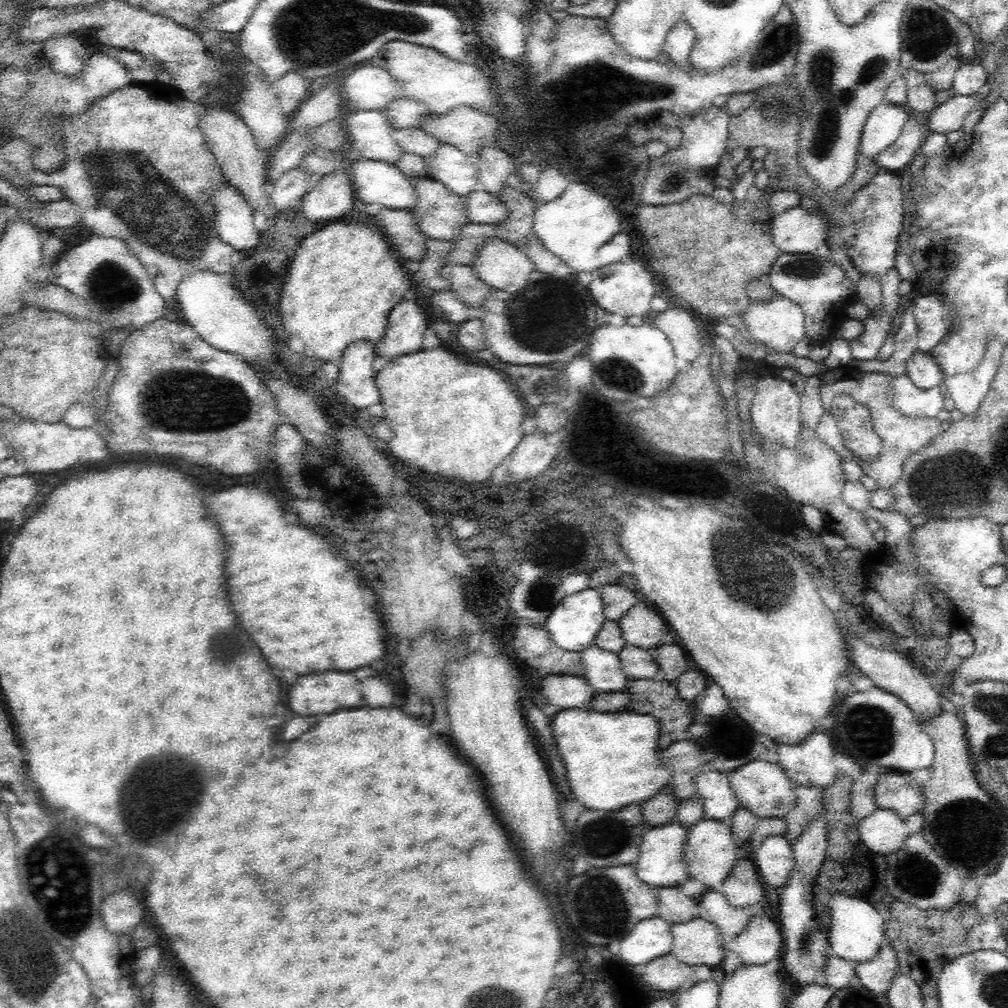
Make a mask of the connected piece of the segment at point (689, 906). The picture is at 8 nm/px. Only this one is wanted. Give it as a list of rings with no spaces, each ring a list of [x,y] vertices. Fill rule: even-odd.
[[[660,888],[658,892],[658,918],[664,918],[672,924],[686,924],[696,918],[698,902],[684,896],[678,888]]]

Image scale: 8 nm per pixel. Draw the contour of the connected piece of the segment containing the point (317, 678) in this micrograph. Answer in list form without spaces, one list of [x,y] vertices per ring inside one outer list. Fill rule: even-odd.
[[[316,672],[308,676],[300,676],[288,690],[288,706],[292,712],[302,716],[314,714],[330,714],[338,708],[354,708],[362,704],[360,682],[352,672]]]

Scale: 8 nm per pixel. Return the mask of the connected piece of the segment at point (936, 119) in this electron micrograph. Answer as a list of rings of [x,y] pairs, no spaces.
[[[956,94],[950,100],[946,100],[944,104],[938,104],[938,108],[934,108],[930,112],[930,120],[928,120],[928,130],[940,132],[940,134],[948,134],[954,130],[960,130],[964,126],[964,120],[968,116],[968,112],[982,100],[982,96],[972,94],[972,96],[964,96],[964,94]]]

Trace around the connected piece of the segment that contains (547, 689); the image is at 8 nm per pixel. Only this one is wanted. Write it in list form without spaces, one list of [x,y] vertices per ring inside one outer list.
[[[546,674],[546,678],[542,680],[542,696],[566,710],[590,704],[596,692],[586,678],[570,674]]]

